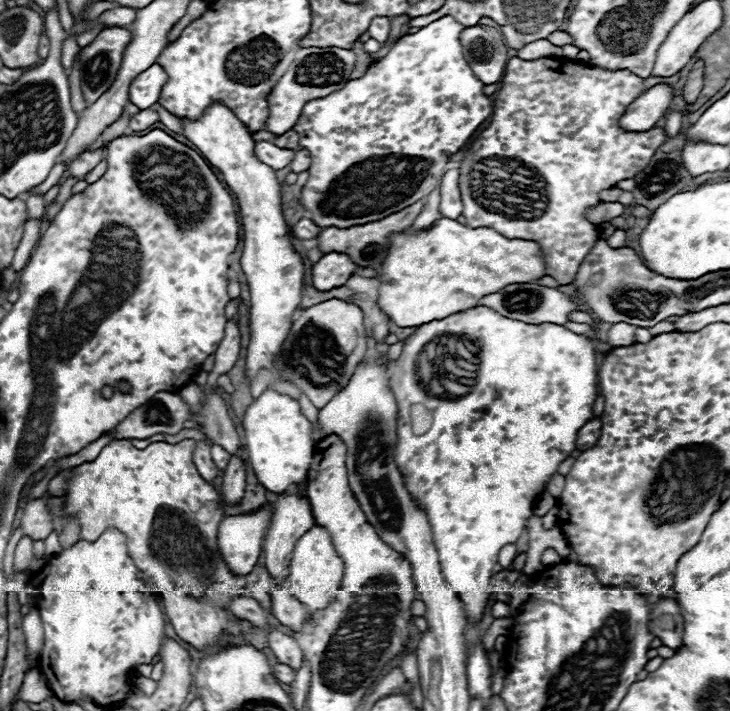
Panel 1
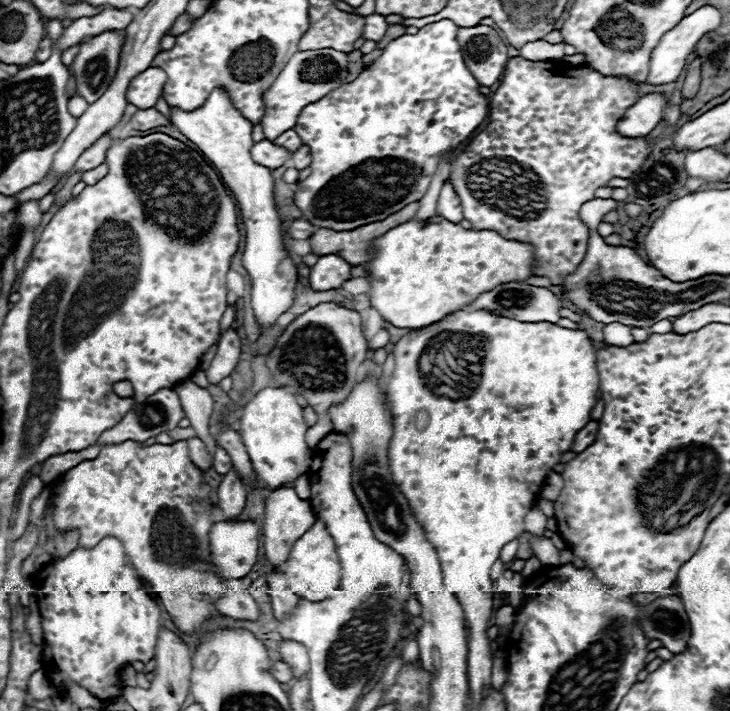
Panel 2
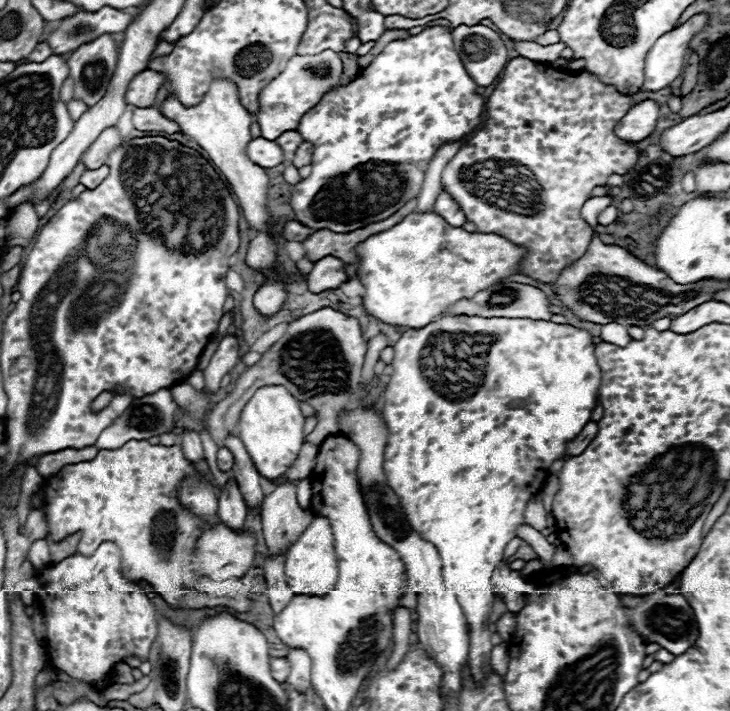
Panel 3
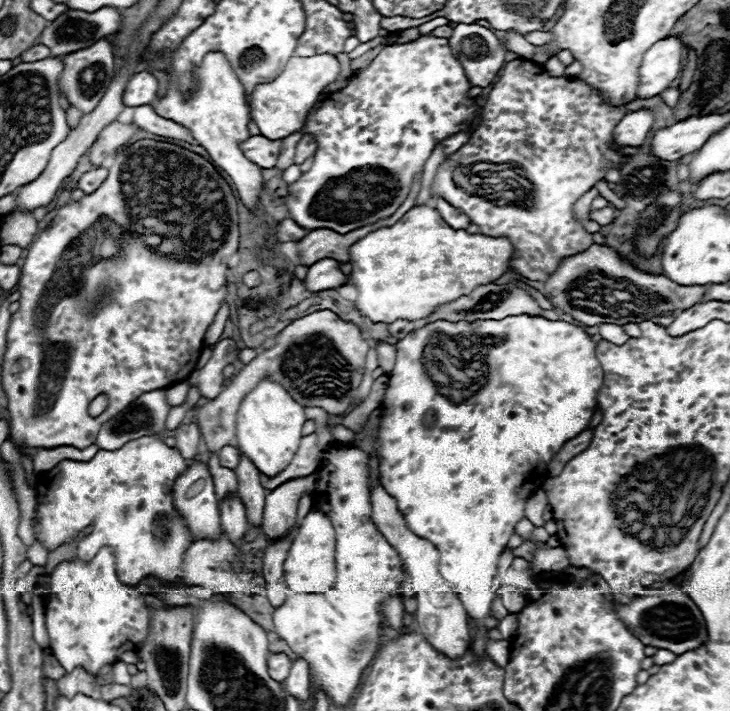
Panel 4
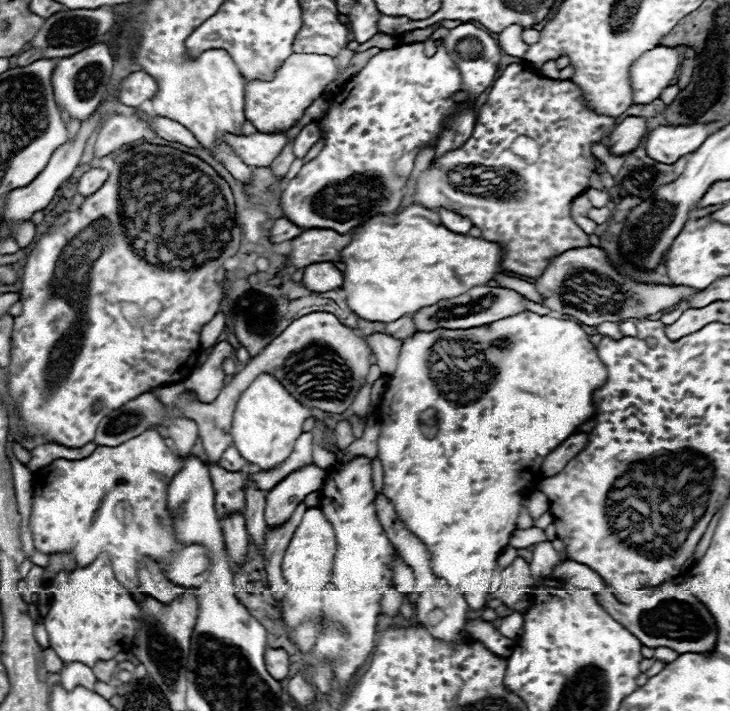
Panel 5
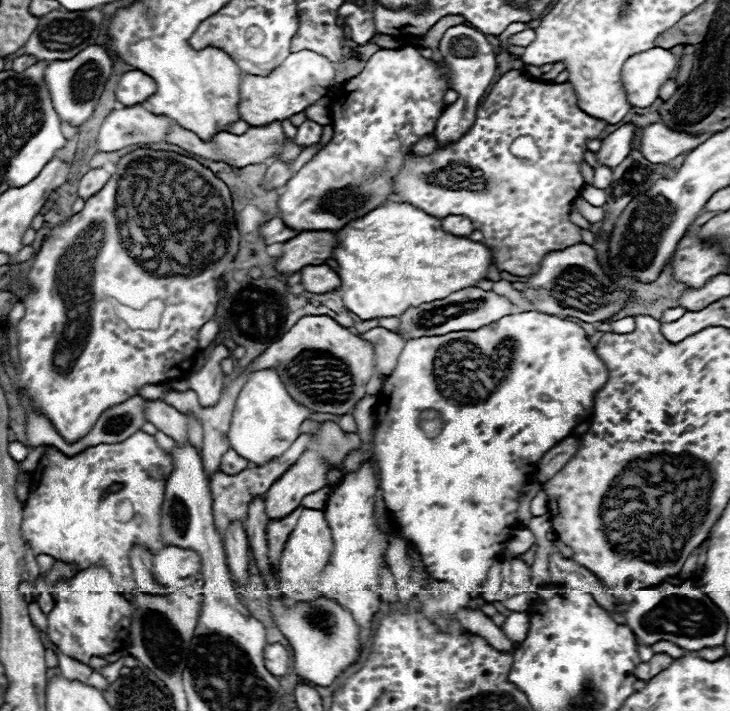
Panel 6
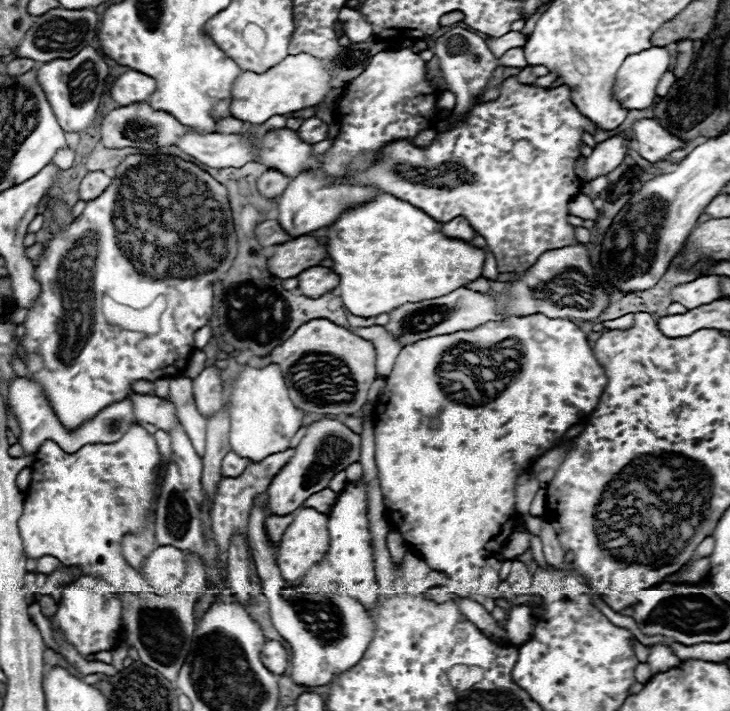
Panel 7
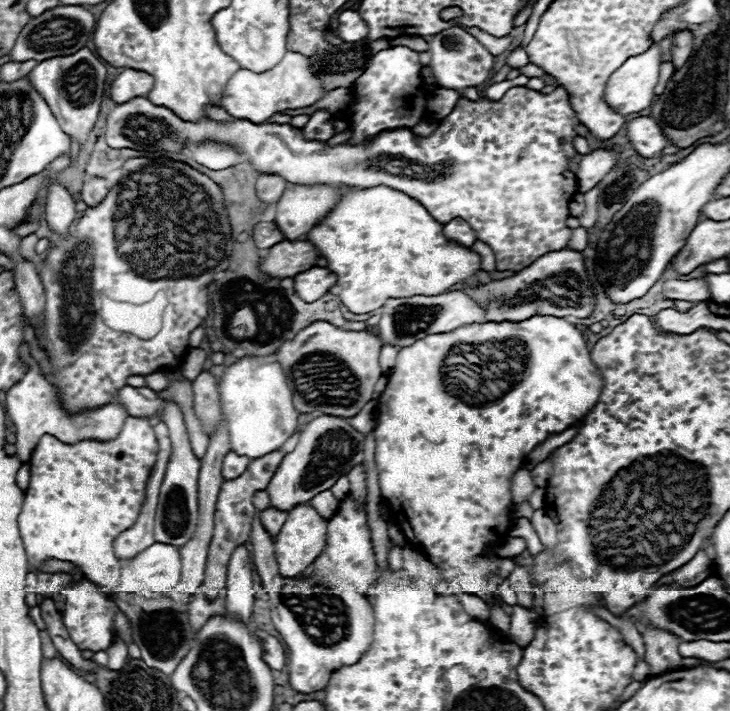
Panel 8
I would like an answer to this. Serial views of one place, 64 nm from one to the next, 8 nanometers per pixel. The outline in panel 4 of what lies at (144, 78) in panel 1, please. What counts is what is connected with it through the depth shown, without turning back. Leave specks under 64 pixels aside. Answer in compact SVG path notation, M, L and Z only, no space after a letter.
M138 72L128 80L124 88L124 104L126 106L142 106L142 104L152 104L156 100L158 92L158 80L150 72Z

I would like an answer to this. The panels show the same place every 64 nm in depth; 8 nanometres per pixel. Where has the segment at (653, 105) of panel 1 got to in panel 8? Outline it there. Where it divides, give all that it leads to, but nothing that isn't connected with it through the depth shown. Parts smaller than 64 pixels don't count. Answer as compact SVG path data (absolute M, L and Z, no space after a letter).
M600 148L594 150L592 154L582 156L576 174L576 192L578 194L586 194L590 188L594 188L616 164L618 152L616 150L608 150L608 148Z

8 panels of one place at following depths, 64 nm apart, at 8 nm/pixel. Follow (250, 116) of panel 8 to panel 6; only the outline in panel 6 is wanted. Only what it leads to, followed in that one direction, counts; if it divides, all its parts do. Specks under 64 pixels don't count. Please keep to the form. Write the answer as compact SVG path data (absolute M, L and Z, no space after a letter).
M302 50L290 54L268 76L244 74L240 82L240 104L238 104L240 118L250 126L264 126L272 120L286 120L312 106L316 100L320 100L332 86L334 72L336 72L334 64L328 58L314 54L310 50Z

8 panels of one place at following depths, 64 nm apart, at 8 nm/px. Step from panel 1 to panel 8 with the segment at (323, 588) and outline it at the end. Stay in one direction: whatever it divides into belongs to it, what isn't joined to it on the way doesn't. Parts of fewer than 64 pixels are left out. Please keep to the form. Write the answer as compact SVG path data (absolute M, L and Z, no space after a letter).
M298 504L292 510L288 510L288 518L280 528L278 536L274 538L274 554L282 576L286 578L300 576L322 554L326 546L326 524L328 522L310 504Z

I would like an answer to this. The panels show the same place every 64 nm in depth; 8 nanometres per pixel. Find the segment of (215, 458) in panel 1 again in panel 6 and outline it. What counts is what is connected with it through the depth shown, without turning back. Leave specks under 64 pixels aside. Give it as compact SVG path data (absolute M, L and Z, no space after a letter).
M232 448L222 456L222 462L220 462L220 470L224 472L224 474L238 474L238 472L242 472L246 466L248 466L250 462L248 460L244 460L242 456L238 456Z

